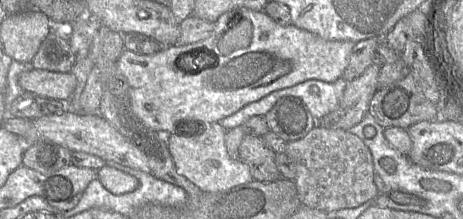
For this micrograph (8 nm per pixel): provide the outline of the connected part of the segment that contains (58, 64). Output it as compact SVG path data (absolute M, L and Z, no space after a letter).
M70 24L54 25L55 29L51 29L29 64L35 69L67 73L76 62L69 39L64 34L70 31Z

